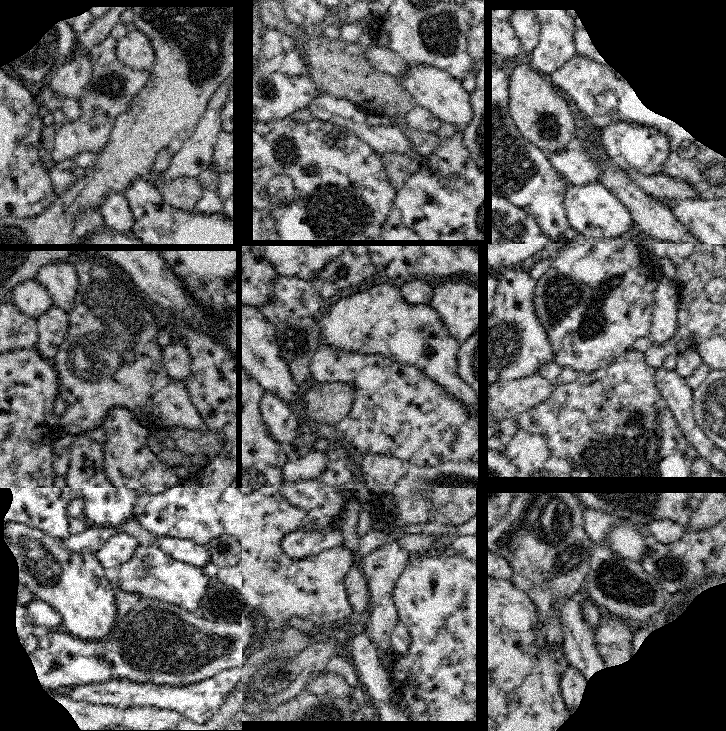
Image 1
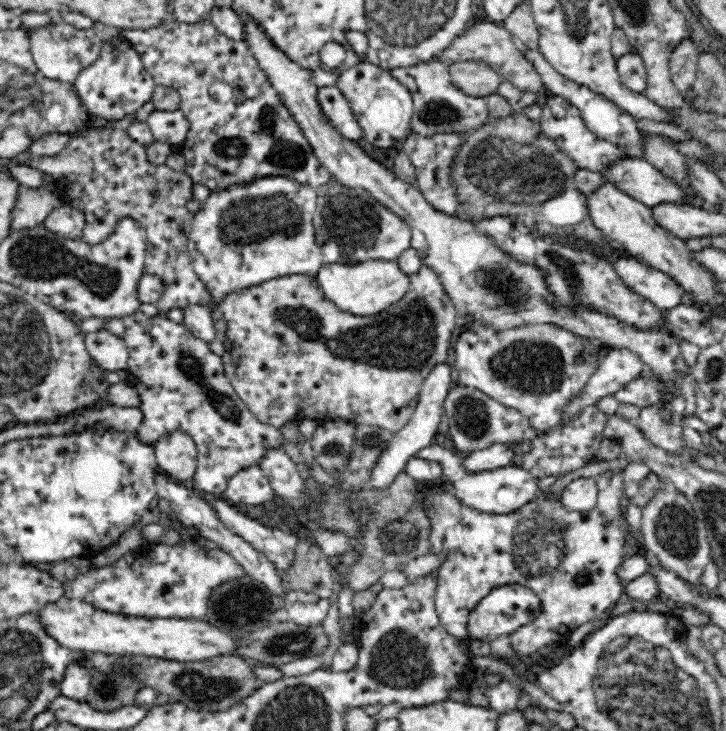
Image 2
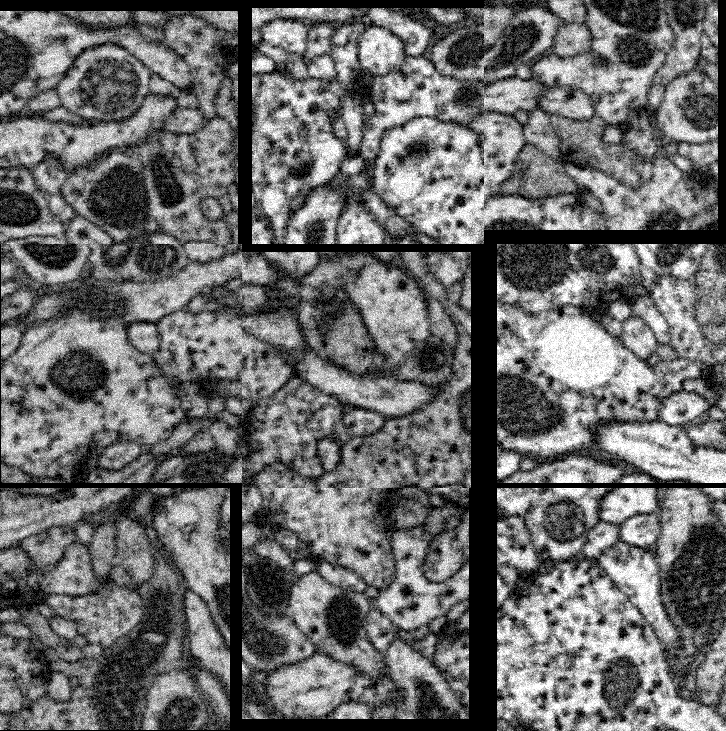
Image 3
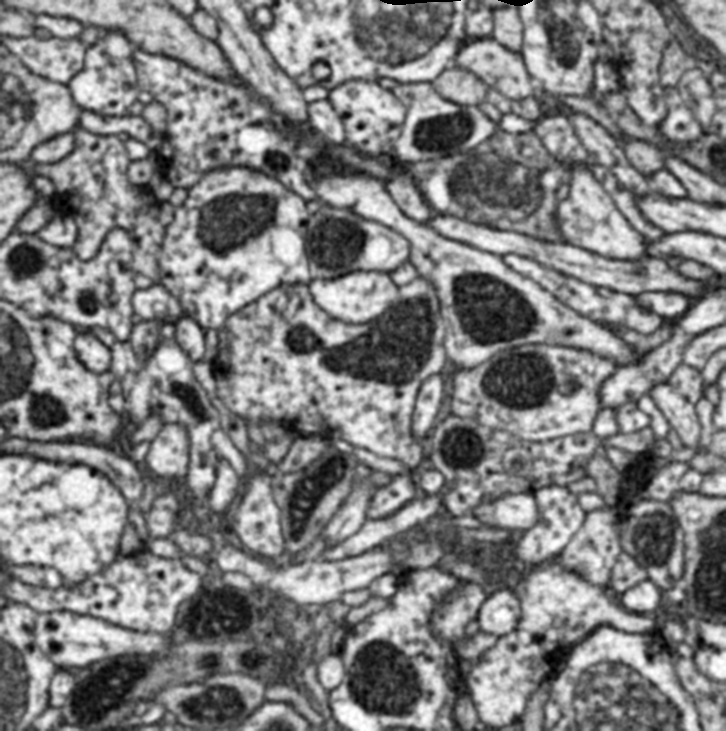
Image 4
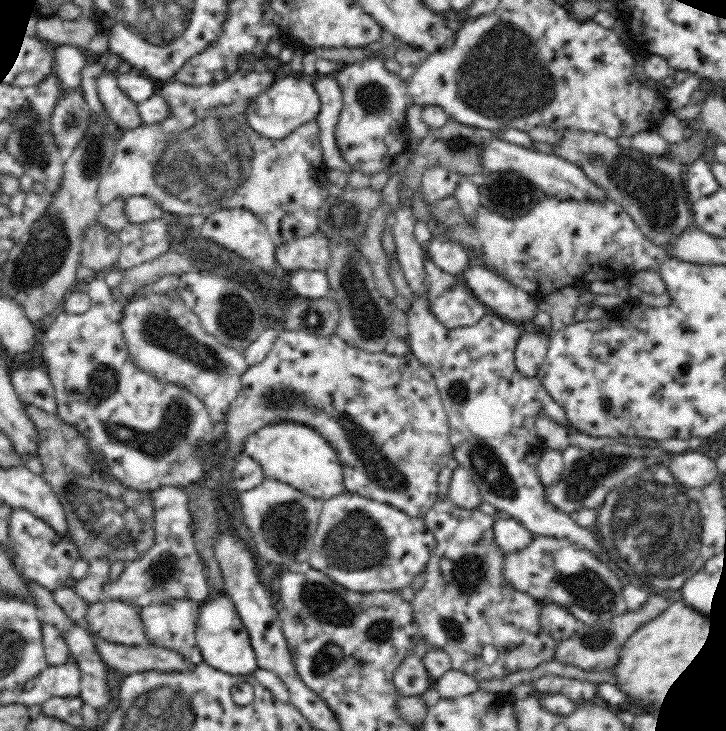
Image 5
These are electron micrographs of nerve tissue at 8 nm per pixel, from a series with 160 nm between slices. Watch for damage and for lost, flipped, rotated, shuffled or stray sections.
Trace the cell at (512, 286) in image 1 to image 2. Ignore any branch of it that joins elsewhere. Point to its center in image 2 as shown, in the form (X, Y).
(261, 229)

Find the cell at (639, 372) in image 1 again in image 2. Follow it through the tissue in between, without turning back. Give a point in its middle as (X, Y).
(110, 171)

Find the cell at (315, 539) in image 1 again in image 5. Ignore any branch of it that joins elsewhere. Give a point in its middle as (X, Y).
(447, 256)

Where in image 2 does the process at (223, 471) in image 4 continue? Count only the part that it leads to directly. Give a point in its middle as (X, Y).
(249, 487)

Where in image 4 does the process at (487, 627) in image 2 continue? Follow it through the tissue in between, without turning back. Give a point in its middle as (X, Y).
(498, 615)

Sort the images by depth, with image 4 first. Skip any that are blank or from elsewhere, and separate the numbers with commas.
4, 2, 5, 1, 3

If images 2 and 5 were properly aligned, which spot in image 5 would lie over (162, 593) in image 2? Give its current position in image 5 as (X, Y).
(585, 238)

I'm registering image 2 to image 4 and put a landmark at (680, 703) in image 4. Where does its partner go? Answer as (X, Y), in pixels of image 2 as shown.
(697, 686)

